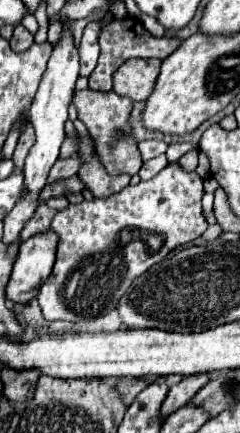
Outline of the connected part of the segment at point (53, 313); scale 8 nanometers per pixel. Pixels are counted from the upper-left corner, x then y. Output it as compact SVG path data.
M167 164L155 178L127 186L109 198L83 200L81 204L69 204L57 212L51 222L51 230L59 234L57 262L47 282L41 284L37 300L45 320L67 320L81 322L113 312L119 300L125 296L129 286L153 264L161 262L175 248L189 244L207 230L207 220L201 210L203 180L197 172L185 172L177 164Z

